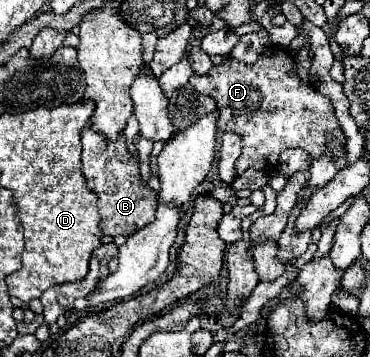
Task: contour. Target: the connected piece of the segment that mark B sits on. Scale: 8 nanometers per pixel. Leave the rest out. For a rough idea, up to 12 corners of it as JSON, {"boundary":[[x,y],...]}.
{"boundary":[[81,133],[83,175],[99,197],[103,235],[129,237],[153,221],[125,135]]}

